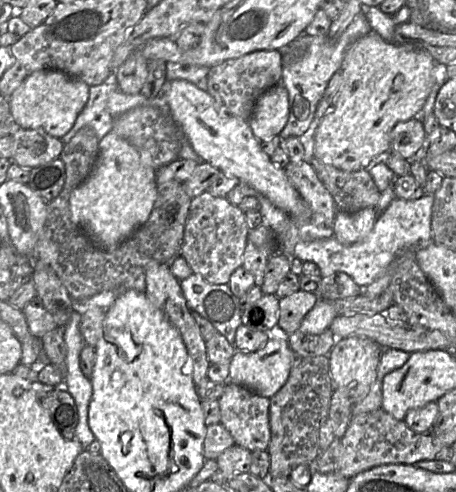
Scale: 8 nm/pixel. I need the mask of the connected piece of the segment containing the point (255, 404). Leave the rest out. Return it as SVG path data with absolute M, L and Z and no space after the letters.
M226 381L223 394L218 399L220 406L220 423L230 432L235 444L250 451L267 450L271 438L269 405L270 398L239 384Z

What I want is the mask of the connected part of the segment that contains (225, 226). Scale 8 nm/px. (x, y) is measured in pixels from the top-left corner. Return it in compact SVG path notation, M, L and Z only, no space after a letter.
M205 191L191 200L180 256L187 261L193 274L202 276L208 283L228 284L231 274L237 268L242 267L248 235L249 228L245 212L239 206L233 205L227 197L215 197Z

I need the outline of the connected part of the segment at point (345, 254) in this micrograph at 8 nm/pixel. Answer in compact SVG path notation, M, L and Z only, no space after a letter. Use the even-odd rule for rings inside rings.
M383 162L369 169L381 192L376 210L378 216L371 232L353 244L342 244L334 236L310 242L299 242L293 256L302 262L312 261L318 265L320 276L326 277L335 272L348 274L357 285L365 287L378 278L394 259L406 249L418 249L433 242L431 236L431 215L434 195L425 194L415 200L396 198L393 181L397 177Z

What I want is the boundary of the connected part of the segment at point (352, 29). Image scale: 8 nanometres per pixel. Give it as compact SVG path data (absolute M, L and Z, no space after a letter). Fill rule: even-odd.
M358 13L336 42L331 42L327 35L310 36L303 34L298 37L307 46L305 53L294 63L283 66L281 84L287 89L289 96L289 117L287 124L279 133L286 139L291 136L303 137L315 119L317 105L320 102L329 80L341 69L347 48L357 39L370 32L370 25L365 15Z

